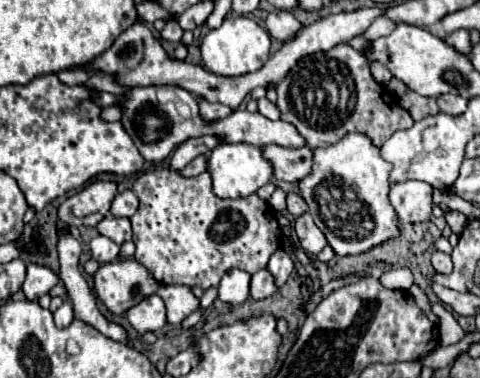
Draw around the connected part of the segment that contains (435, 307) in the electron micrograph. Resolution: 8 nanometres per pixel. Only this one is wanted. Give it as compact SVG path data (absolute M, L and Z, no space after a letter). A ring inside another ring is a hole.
M432 302L430 304L432 312L440 318L440 346L450 346L450 344L458 344L464 338L464 330L460 328L460 324L456 322L456 318L452 316L452 312L440 304L440 302Z

